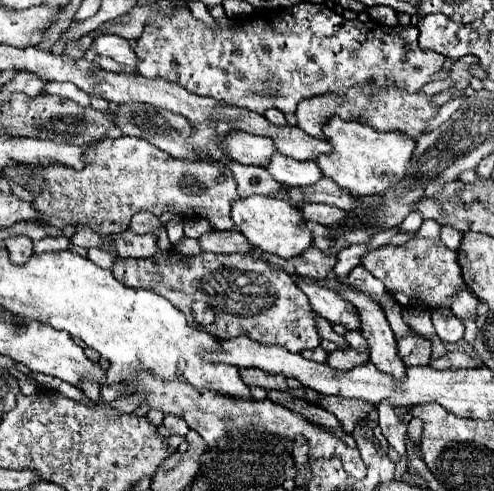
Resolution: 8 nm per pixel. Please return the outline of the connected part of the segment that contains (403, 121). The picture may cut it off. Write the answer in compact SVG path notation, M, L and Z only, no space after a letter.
M384 88L380 94L348 90L348 94L344 94L344 96L322 94L322 96L302 100L296 108L296 118L298 118L298 128L302 128L306 134L310 134L314 138L324 138L322 126L332 116L340 116L344 120L364 118L364 122L376 130L400 130L400 132L406 132L408 136L416 138L418 134L422 134L426 120L430 120L436 112L438 112L438 108L430 104L430 96L424 96L418 92L410 94L410 92L402 92L398 88Z

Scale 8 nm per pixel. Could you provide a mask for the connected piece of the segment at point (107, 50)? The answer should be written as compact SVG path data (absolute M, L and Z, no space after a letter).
M102 34L92 42L92 48L98 56L108 56L120 64L136 66L136 54L130 48L128 40L116 34Z

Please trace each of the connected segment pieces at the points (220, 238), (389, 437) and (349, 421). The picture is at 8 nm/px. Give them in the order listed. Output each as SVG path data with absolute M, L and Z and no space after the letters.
M206 232L204 236L198 238L200 250L202 252L214 252L214 254L246 254L252 250L252 244L248 244L248 240L240 234L240 232Z
M383 400L377 405L378 410L378 425L381 428L382 434L385 436L388 444L403 455L406 452L405 435L407 426L403 419L396 416L395 407L387 400Z
M320 394L314 404L332 412L342 424L342 430L346 430L348 434L354 432L360 420L368 418L368 414L376 410L376 404L370 404L368 400L346 400L342 396L326 396L326 394Z

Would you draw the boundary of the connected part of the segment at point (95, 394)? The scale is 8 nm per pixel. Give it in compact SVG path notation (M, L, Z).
M90 378L82 380L80 390L82 390L90 400L98 400L98 398L100 398L100 384L94 382L94 380L90 380Z

